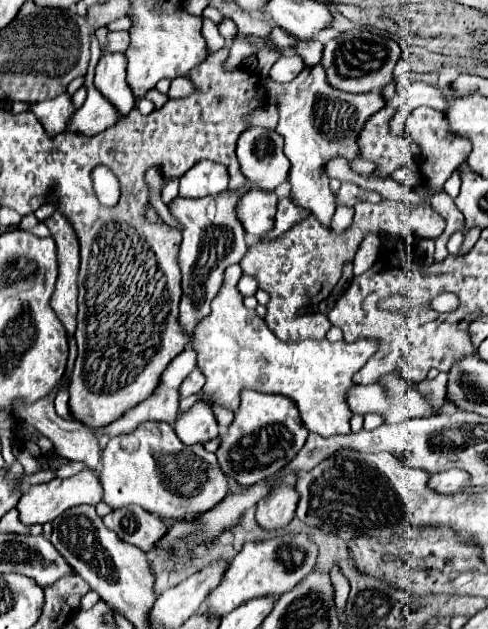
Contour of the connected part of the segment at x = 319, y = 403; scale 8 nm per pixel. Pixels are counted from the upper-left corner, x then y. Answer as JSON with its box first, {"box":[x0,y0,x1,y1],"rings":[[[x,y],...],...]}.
{"box":[196,265,378,437],"rings":[[[230,265],[226,269],[226,283],[222,285],[218,299],[214,299],[214,303],[212,303],[210,319],[206,319],[206,323],[202,323],[202,327],[198,327],[198,351],[196,353],[198,353],[198,367],[206,377],[206,385],[204,385],[206,393],[214,395],[214,399],[218,399],[218,403],[222,403],[222,407],[226,407],[230,411],[238,409],[238,399],[240,399],[242,387],[250,387],[250,389],[262,391],[262,393],[278,393],[278,395],[284,395],[294,401],[294,405],[298,407],[300,419],[308,431],[318,433],[322,437],[348,435],[352,411],[350,411],[350,407],[346,407],[346,403],[342,403],[342,391],[346,391],[346,387],[352,387],[352,375],[358,369],[362,369],[362,365],[366,363],[366,359],[370,359],[370,355],[374,355],[378,345],[372,341],[366,341],[366,339],[352,343],[352,345],[346,341],[330,343],[328,339],[282,341],[266,327],[264,319],[258,319],[254,311],[244,307],[242,295],[236,289],[236,283],[240,277],[242,277],[240,265]]]}

